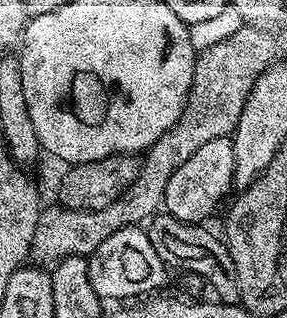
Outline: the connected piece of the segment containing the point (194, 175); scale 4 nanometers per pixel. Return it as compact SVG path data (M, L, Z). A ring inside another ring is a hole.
M231 138L209 140L209 144L201 144L201 148L197 148L197 152L193 152L193 156L189 156L189 160L185 160L185 164L181 164L173 176L169 176L162 209L177 220L203 224L234 186L235 161Z

